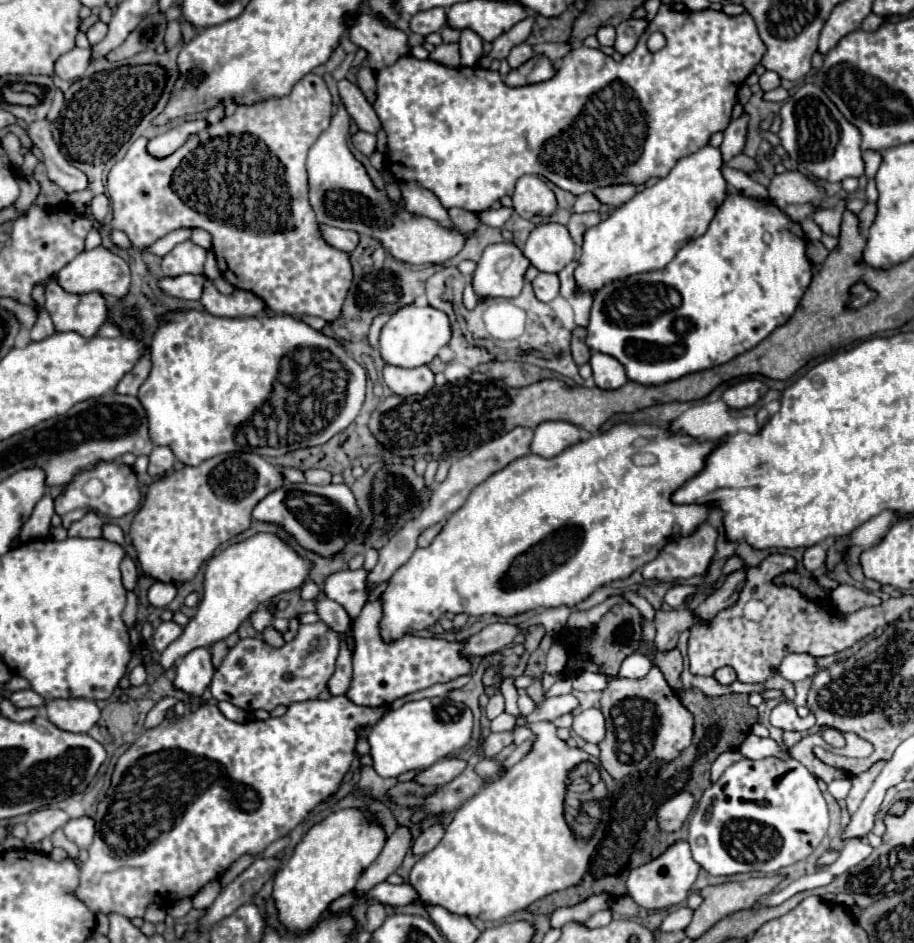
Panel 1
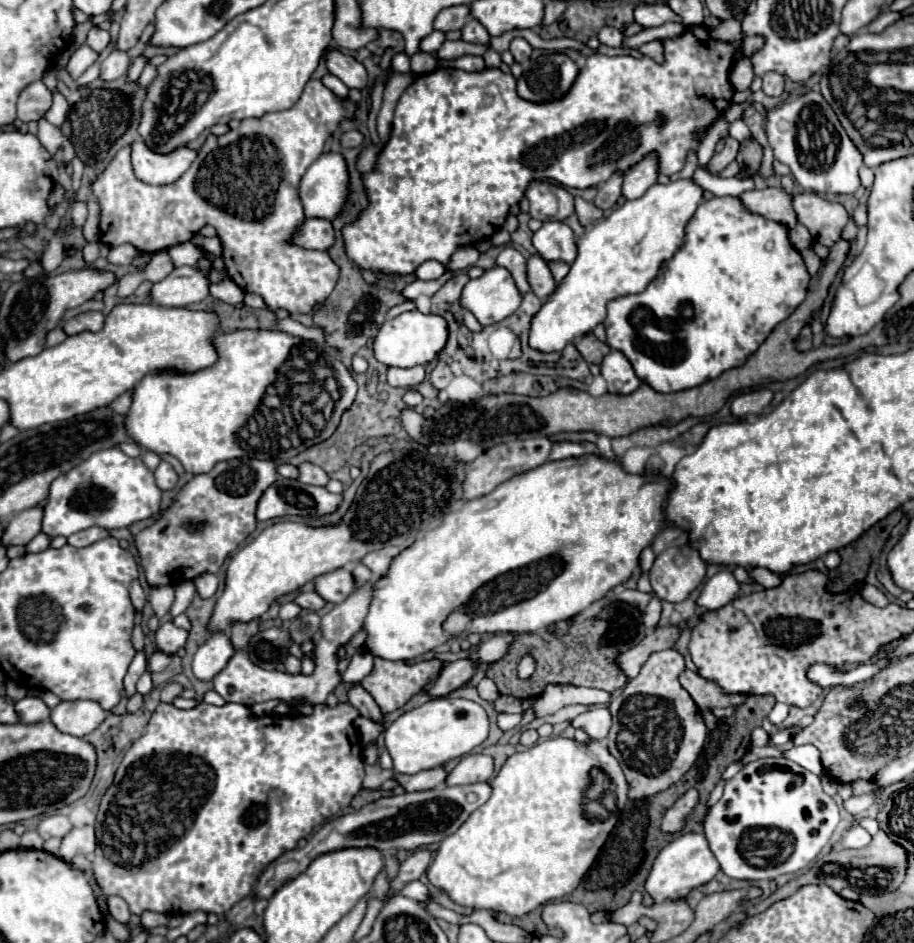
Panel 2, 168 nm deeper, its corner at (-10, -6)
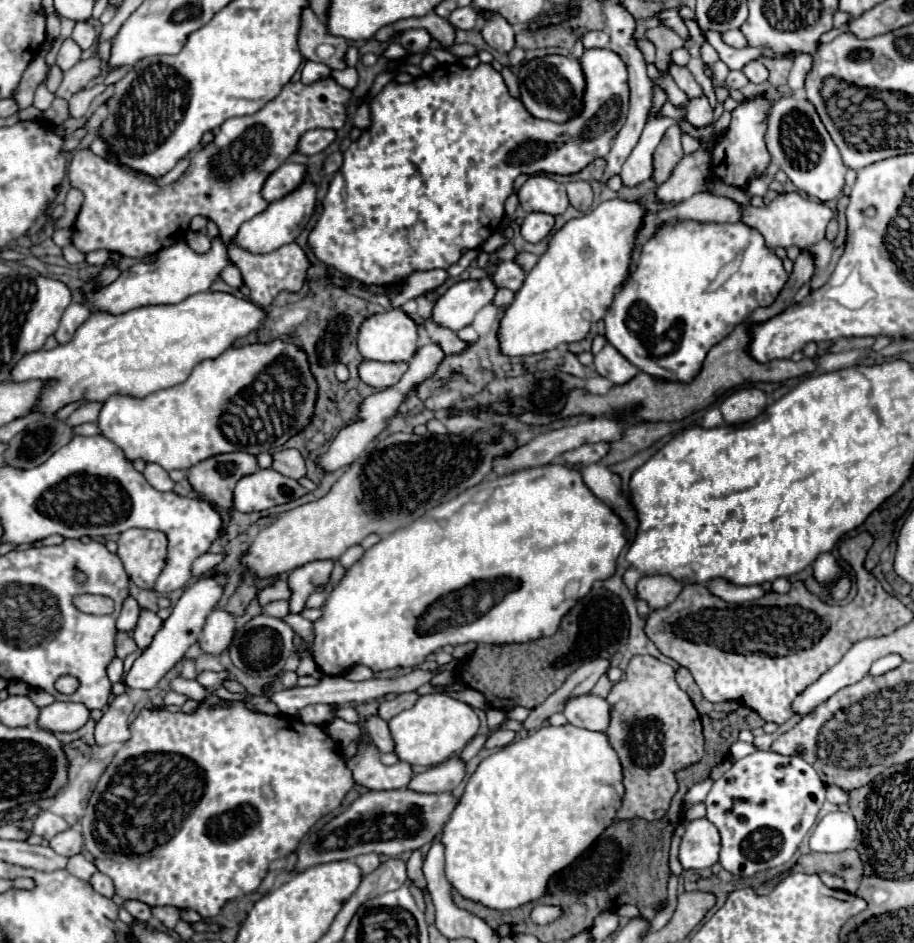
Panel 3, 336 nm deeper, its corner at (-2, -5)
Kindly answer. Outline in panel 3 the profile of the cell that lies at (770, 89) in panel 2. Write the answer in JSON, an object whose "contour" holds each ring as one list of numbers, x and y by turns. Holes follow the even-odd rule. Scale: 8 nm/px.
{"contour":[[750,61,742,67,742,73,752,81,752,83,762,83,768,79,768,69,760,61]]}

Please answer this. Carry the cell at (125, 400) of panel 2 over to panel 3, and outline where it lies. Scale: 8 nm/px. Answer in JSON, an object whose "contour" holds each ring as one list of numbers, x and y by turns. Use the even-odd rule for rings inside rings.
{"contour":[[92,401,92,403,84,403,80,409,76,409,68,419,66,423,68,425,80,425,80,423,94,423,98,419,98,413,100,413,100,403]]}

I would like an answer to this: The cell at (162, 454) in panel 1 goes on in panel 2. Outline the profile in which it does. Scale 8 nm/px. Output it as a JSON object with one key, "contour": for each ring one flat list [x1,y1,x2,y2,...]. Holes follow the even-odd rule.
{"contour":[[160,462,160,466,156,468,154,476,156,476,156,486,160,490,172,490,178,484,178,474,168,462]]}

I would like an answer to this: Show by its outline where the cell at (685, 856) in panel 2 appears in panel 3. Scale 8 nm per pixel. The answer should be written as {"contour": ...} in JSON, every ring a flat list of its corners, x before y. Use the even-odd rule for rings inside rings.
{"contour":[[694,819,680,843,680,863,684,869,704,869,712,867,718,861,720,853,720,837,718,829,702,819]]}

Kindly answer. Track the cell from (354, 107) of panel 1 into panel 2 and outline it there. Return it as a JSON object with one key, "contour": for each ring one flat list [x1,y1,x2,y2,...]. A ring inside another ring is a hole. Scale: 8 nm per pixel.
{"contour":[[328,52,326,54,326,66,348,88,356,88,356,90,364,90,366,88,366,82,368,82,366,68,360,62,356,62,354,58,344,56,340,52]]}

